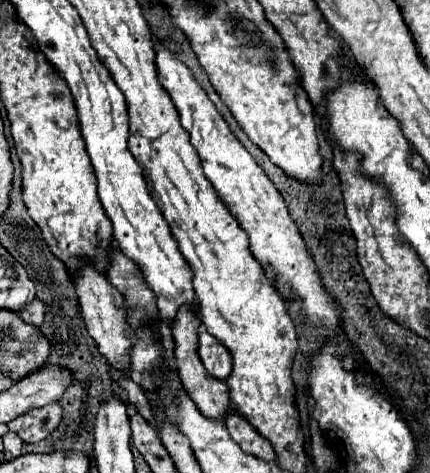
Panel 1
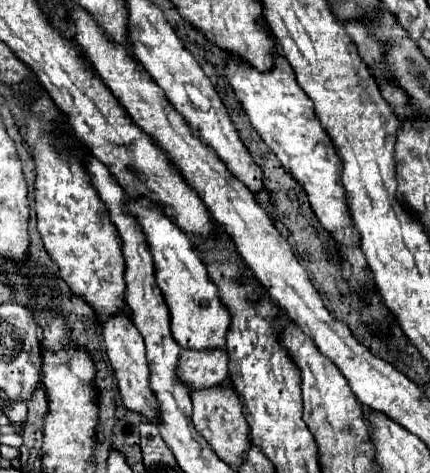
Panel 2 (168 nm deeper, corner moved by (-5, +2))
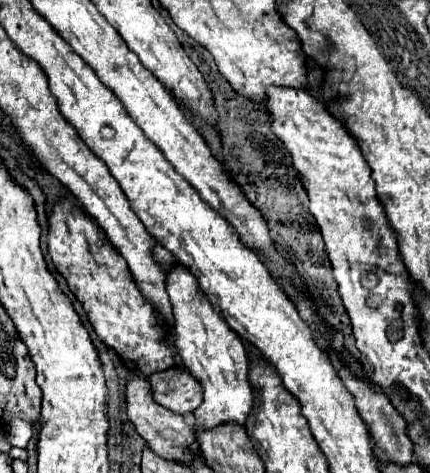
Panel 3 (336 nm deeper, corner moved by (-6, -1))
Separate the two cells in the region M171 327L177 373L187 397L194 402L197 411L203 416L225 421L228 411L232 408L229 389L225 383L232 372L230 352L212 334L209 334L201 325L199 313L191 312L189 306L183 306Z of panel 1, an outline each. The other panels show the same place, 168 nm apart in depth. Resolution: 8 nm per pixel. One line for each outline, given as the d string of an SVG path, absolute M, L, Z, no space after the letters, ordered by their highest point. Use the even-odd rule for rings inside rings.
M183 306L183 309L177 313L176 320L171 324L175 345L174 355L178 368L177 373L187 397L194 402L197 411L213 420L225 421L228 411L232 408L229 389L225 381L208 375L208 372L205 372L202 361L197 357L197 336L200 326L199 313L191 312L189 306Z
M203 325L198 329L197 357L200 358L205 372L213 378L225 381L232 372L230 352Z

